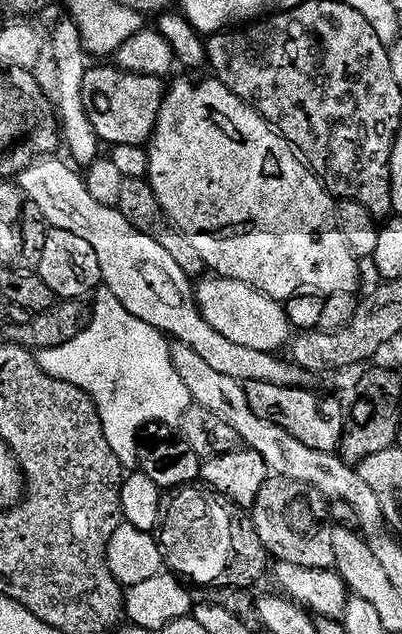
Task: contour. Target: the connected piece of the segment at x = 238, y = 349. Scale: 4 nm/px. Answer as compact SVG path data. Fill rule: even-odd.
M59 157L36 159L30 167L19 174L18 185L27 195L30 203L37 207L50 228L65 229L89 241L93 253L97 253L97 262L101 264L102 286L109 293L113 293L113 297L117 297L117 301L121 301L121 305L125 305L125 309L129 309L133 317L145 321L145 325L153 325L153 329L163 332L172 340L189 345L189 349L193 349L216 373L222 373L224 377L233 377L239 383L265 381L269 385L285 385L286 387L310 388L312 386L311 372L301 369L288 358L280 357L270 351L245 349L245 345L233 345L233 341L225 341L225 337L221 337L221 333L217 333L199 312L199 304L195 302L193 280L185 273L185 269L181 269L181 265L177 265L177 261L173 261L173 256L164 247L157 245L153 237L138 231L123 216L118 207L106 207L94 200L89 194L84 176L70 162L62 163L57 158Z

